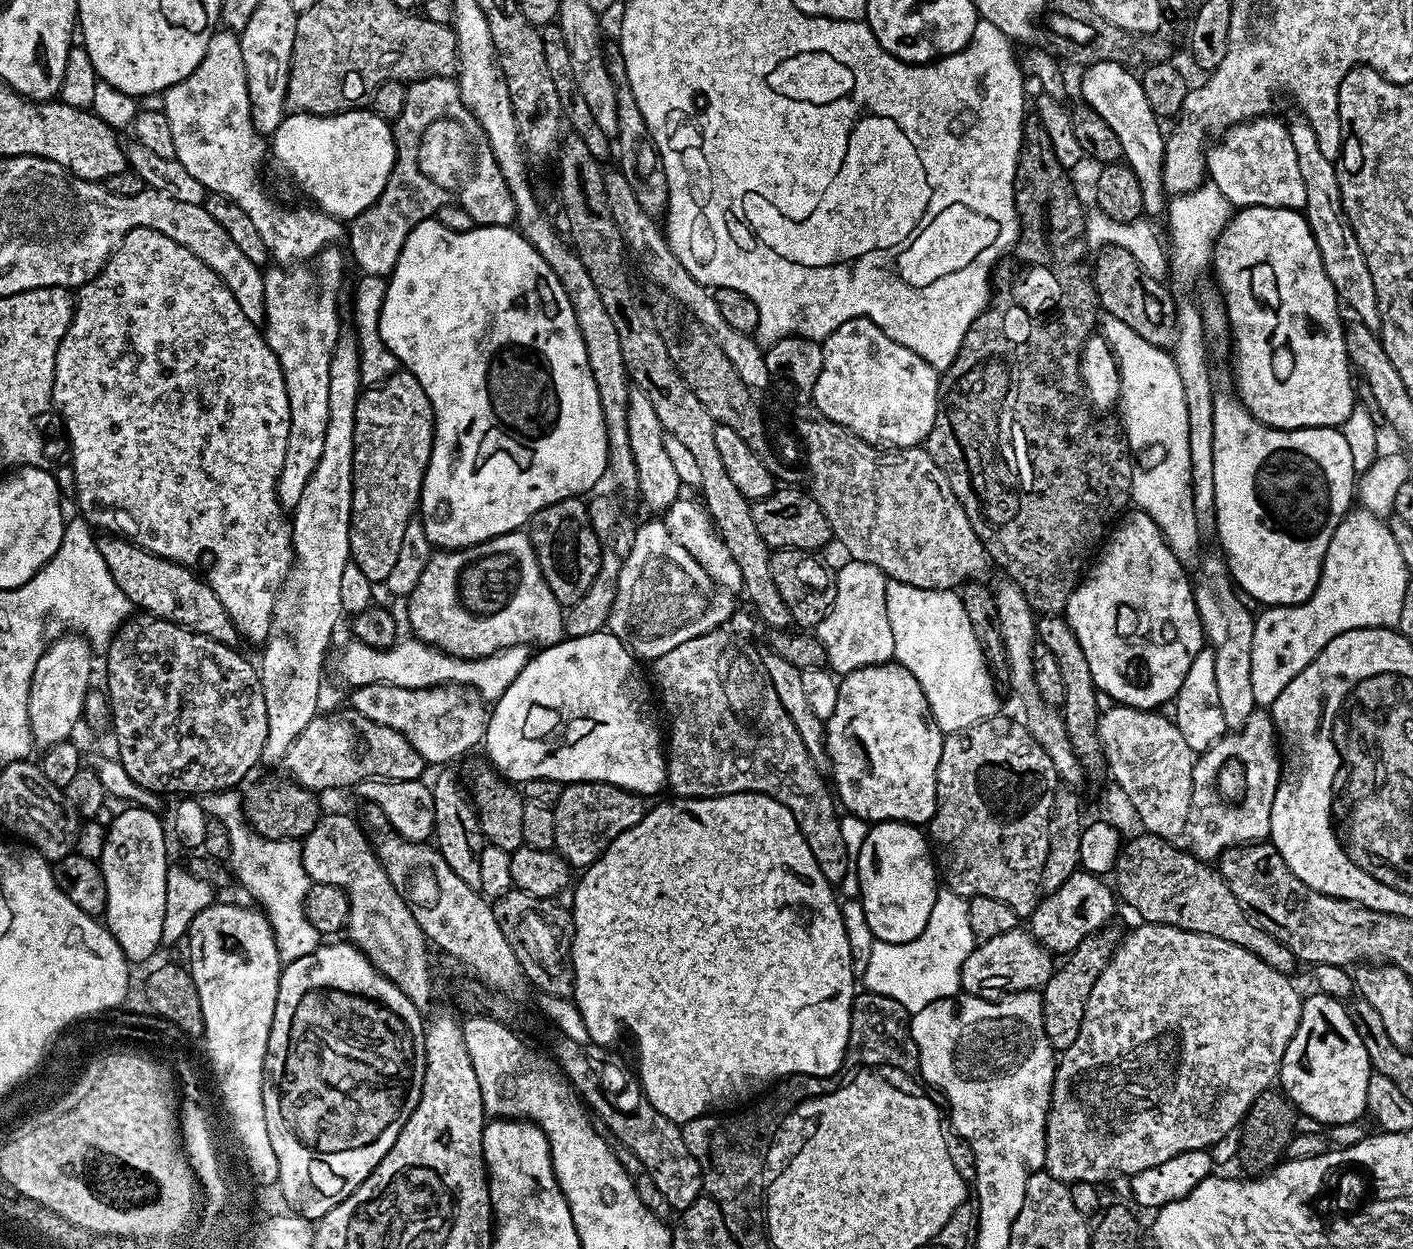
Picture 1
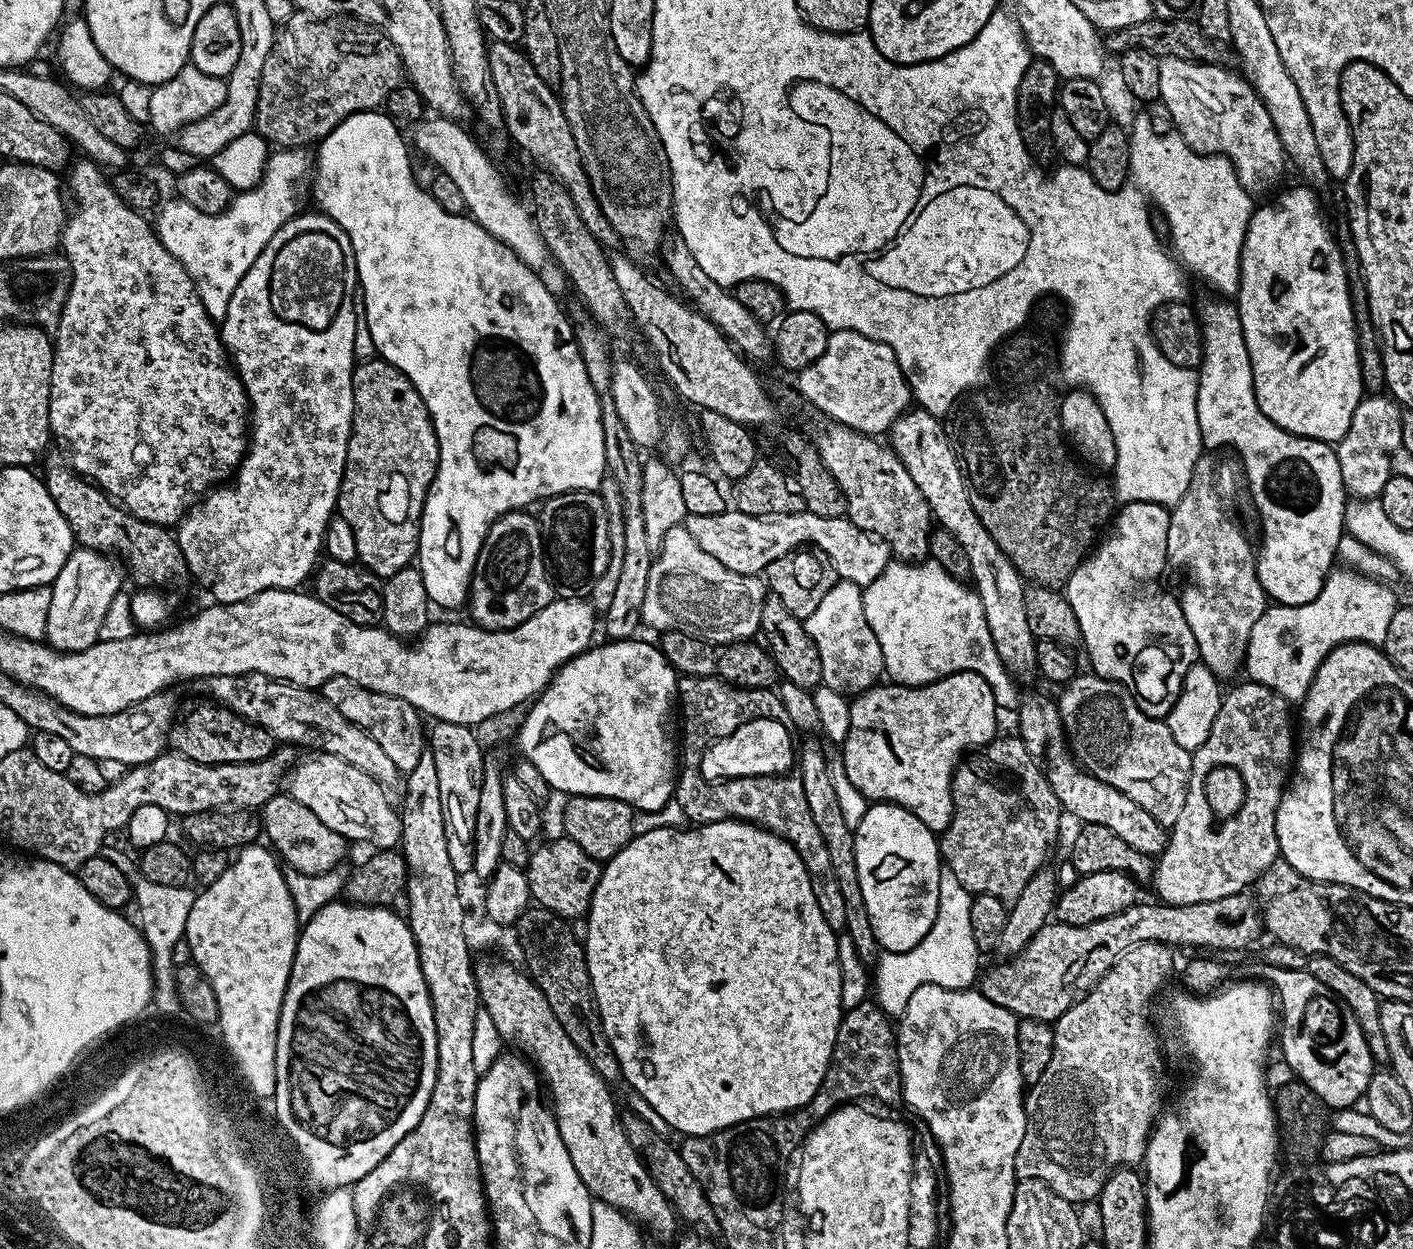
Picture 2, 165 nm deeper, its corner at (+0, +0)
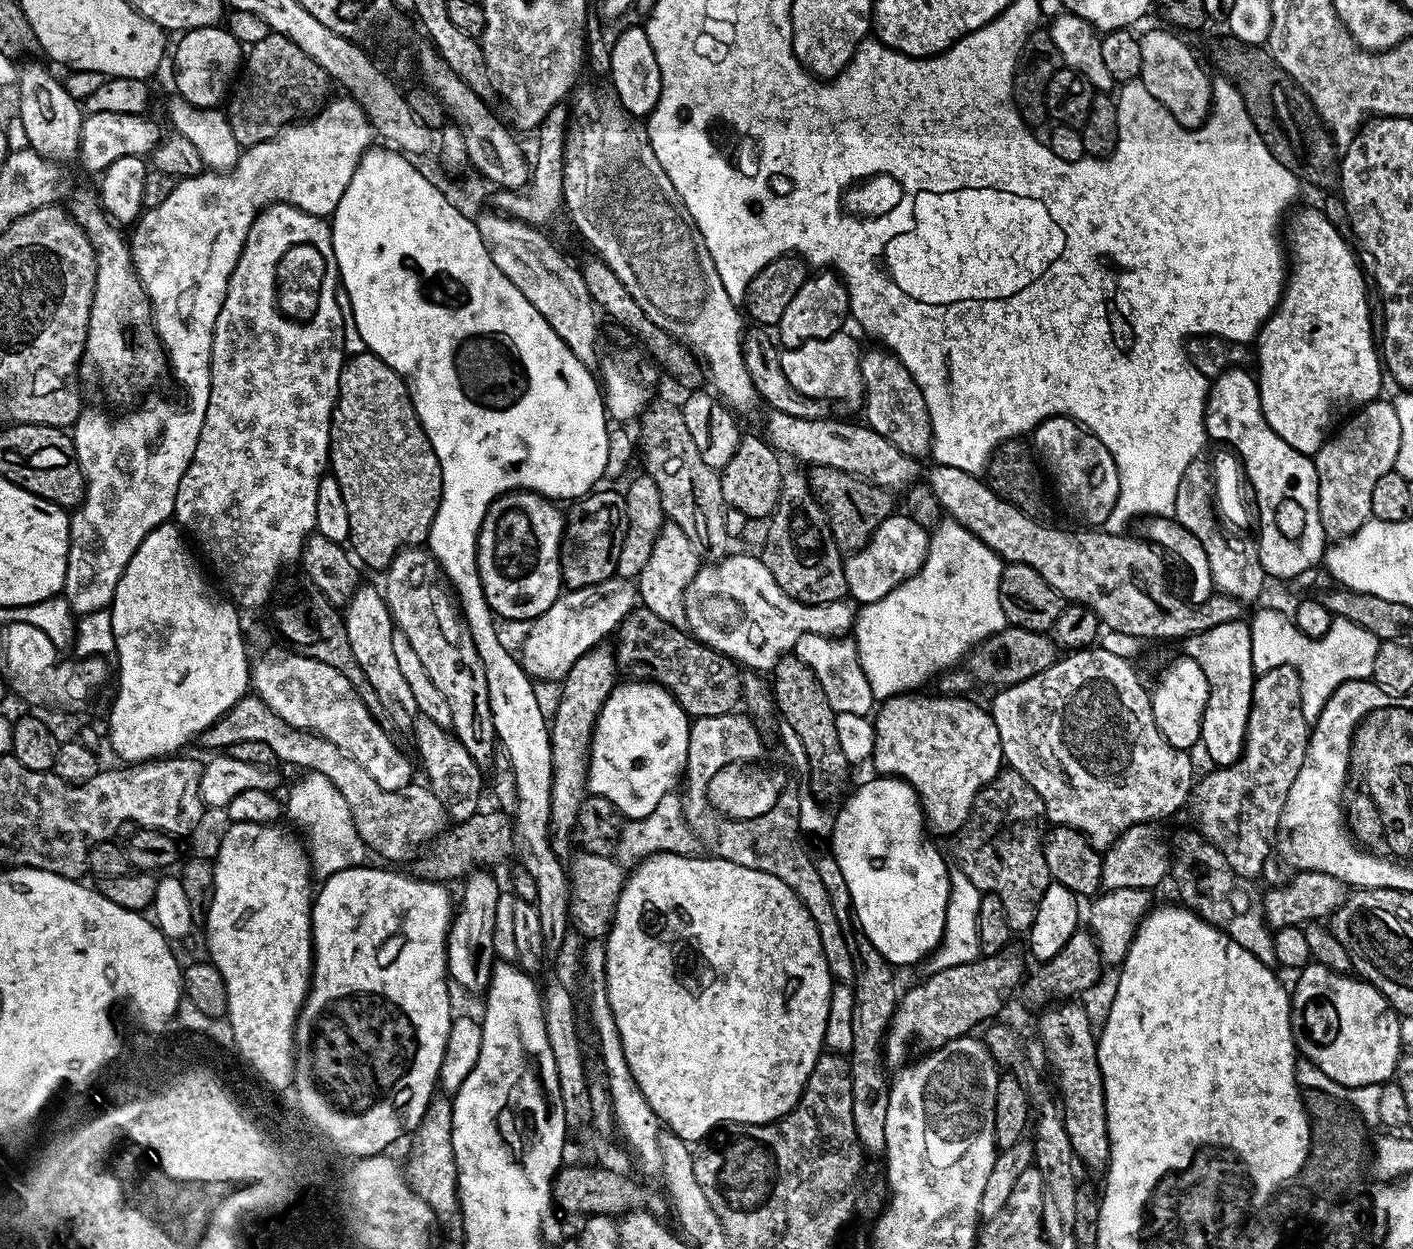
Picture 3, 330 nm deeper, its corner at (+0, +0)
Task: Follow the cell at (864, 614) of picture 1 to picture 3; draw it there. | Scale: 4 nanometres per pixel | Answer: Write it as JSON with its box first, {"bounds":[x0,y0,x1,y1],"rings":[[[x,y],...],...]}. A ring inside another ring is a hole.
{"bounds":[794,632,873,716],"rings":[[[804,632],[802,638],[798,638],[794,654],[814,672],[814,678],[818,678],[826,694],[826,702],[830,702],[830,706],[836,713],[845,712],[868,716],[873,711],[872,691],[870,684],[866,682],[866,674],[862,674],[855,639]]]}

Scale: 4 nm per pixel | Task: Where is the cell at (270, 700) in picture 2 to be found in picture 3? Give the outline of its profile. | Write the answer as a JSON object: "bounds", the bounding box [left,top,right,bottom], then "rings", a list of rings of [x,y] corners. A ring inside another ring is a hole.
{"bounds":[203,694,446,861],"rings":[[[255,694],[241,697],[217,724],[212,724],[205,730],[203,740],[206,747],[216,748],[212,750],[265,744],[270,746],[270,750],[274,750],[277,761],[285,760],[288,764],[297,764],[300,770],[326,774],[326,778],[330,778],[330,782],[338,786],[338,794],[342,794],[342,798],[346,798],[346,802],[352,807],[352,817],[371,851],[381,852],[388,860],[411,861],[420,852],[419,848],[427,849],[445,831],[446,813],[442,802],[438,802],[431,788],[413,782],[401,792],[382,790],[382,786],[378,786],[378,782],[374,782],[374,778],[370,778],[370,774],[366,774],[366,770],[362,770],[358,762],[338,750],[334,742],[317,736],[315,732],[291,728],[276,717]]]}

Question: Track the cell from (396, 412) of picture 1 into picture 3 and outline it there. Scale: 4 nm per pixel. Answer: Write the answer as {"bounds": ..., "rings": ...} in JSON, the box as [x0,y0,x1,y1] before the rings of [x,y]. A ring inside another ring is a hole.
{"bounds":[328,350,442,569],"rings":[[[360,350],[357,356],[349,355],[344,361],[344,369],[340,375],[340,393],[336,399],[336,405],[332,411],[332,425],[330,426],[330,450],[328,451],[328,462],[331,475],[336,477],[338,486],[342,489],[342,499],[346,501],[346,511],[350,518],[350,534],[348,544],[354,553],[355,559],[365,568],[387,569],[393,558],[406,548],[414,548],[423,545],[428,539],[428,531],[434,522],[434,514],[438,514],[440,495],[442,494],[442,470],[434,450],[430,446],[430,438],[418,418],[418,414],[412,405],[412,398],[405,384],[403,376],[398,375],[395,370],[382,358],[378,358],[373,352]]]}

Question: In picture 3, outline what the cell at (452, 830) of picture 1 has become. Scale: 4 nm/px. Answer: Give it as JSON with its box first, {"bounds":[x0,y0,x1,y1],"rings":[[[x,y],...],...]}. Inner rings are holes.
{"bounds":[411,715,484,822],"rings":[[[422,715],[416,717],[411,735],[416,736],[416,752],[428,775],[427,787],[432,789],[438,802],[442,802],[445,813],[453,821],[459,822],[481,811],[480,795],[484,792],[484,780],[480,777],[483,776],[482,769],[476,765],[474,758],[470,758],[470,754],[466,754],[466,746],[462,746],[460,739],[449,729],[438,726],[438,722]]]}

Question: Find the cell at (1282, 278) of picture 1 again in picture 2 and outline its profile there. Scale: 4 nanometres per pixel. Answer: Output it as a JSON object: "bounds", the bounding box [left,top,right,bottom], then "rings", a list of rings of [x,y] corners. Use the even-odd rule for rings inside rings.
{"bounds":[1234,188,1365,445],"rings":[[[1292,188],[1289,192],[1281,191],[1269,199],[1273,199],[1269,204],[1264,204],[1261,208],[1259,205],[1253,211],[1240,255],[1240,290],[1234,297],[1234,303],[1240,309],[1244,341],[1246,350],[1250,354],[1252,373],[1254,374],[1254,390],[1262,414],[1266,414],[1266,418],[1270,418],[1270,422],[1274,422],[1282,430],[1293,432],[1295,436],[1305,436],[1311,440],[1320,440],[1324,444],[1335,445],[1344,437],[1346,430],[1350,430],[1350,418],[1354,418],[1354,410],[1360,405],[1365,390],[1360,377],[1355,318],[1352,316],[1352,302],[1347,288],[1346,271],[1343,269],[1343,258],[1336,248],[1335,239],[1330,235],[1329,225],[1324,225],[1320,204],[1316,201],[1315,194],[1311,192],[1313,189],[1308,188]]]}

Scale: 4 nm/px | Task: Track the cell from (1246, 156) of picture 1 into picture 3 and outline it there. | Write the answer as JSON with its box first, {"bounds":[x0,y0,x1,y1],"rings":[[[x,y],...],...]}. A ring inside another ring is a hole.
{"bounds":[1138,28,1213,128],"rings":[[[1152,28],[1140,36],[1142,70],[1138,77],[1139,83],[1144,84],[1146,90],[1150,90],[1150,94],[1154,94],[1154,98],[1158,98],[1158,102],[1170,110],[1170,114],[1174,114],[1182,127],[1198,128],[1207,120],[1212,106],[1213,81],[1208,80],[1207,74],[1200,69],[1195,54],[1180,37],[1183,35],[1164,28]]]}

